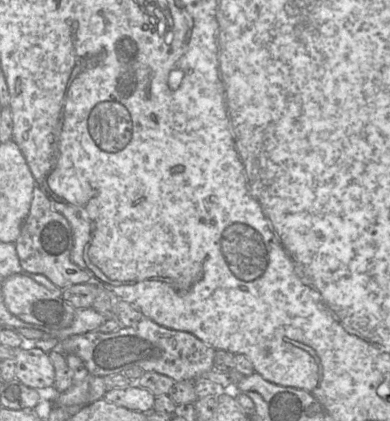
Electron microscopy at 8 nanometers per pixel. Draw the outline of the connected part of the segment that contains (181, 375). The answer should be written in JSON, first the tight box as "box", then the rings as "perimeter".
{"box":[58,318,216,382],"perimeter":[[[148,318],[112,333],[91,331],[72,335],[62,340],[58,349],[64,355],[79,357],[91,375],[105,377],[140,367],[144,372],[166,375],[174,382],[195,381],[211,371],[216,351],[189,332],[163,327]]]}

